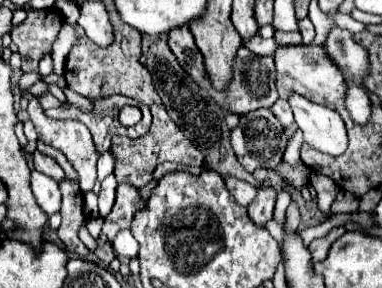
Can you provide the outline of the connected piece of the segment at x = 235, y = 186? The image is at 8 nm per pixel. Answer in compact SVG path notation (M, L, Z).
M225 177L225 181L227 181L227 189L229 189L229 193L233 195L235 203L239 203L239 205L243 205L243 207L247 207L247 205L255 199L257 189L255 189L253 185L243 183L243 181L235 179L235 177Z

